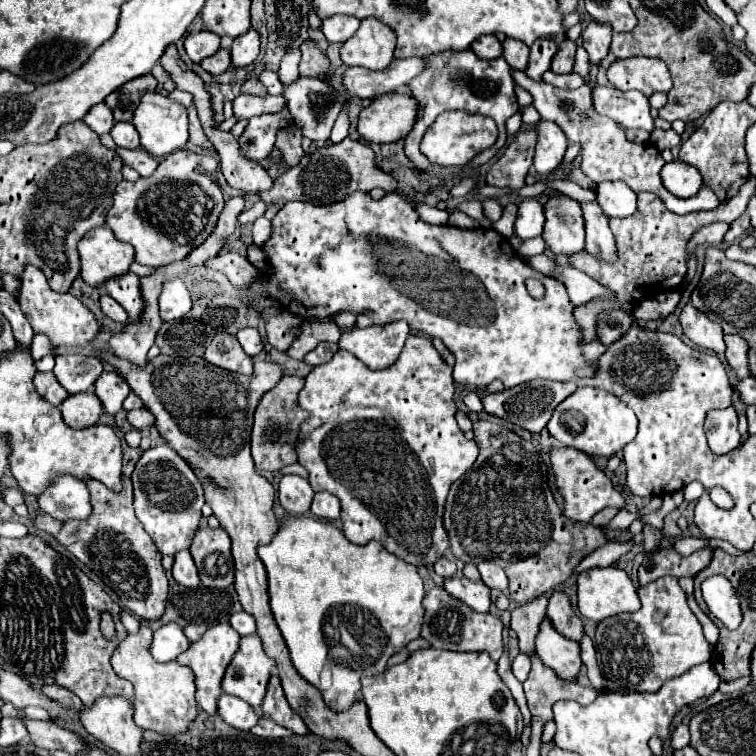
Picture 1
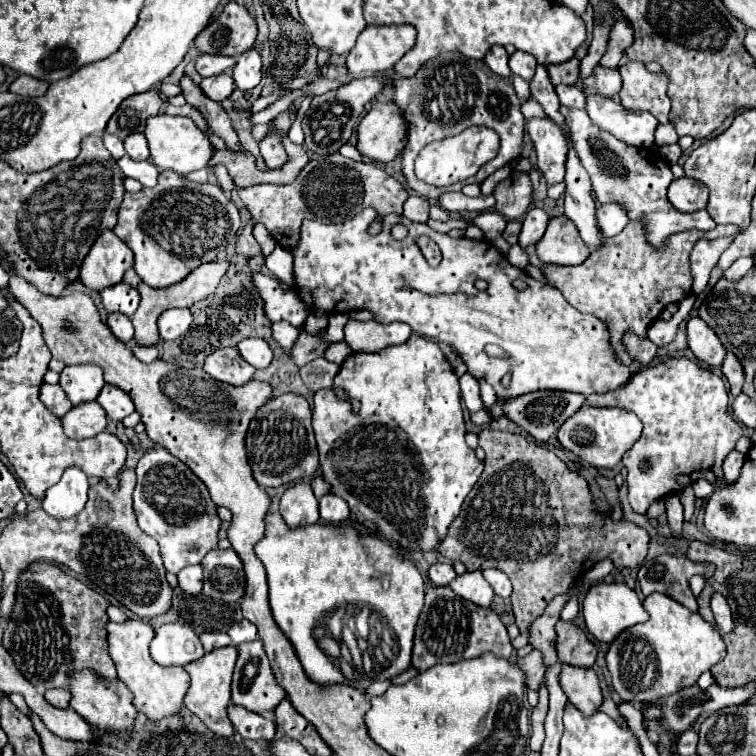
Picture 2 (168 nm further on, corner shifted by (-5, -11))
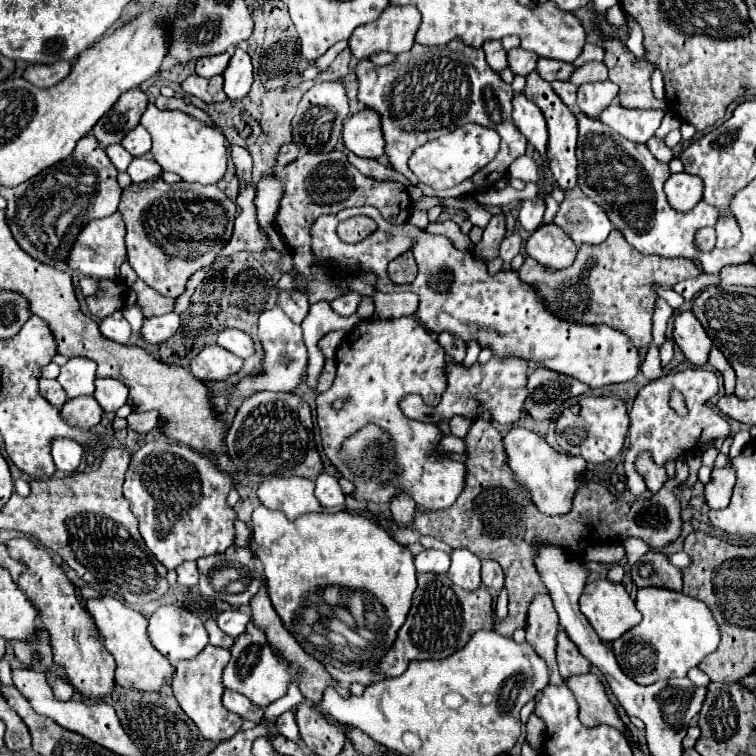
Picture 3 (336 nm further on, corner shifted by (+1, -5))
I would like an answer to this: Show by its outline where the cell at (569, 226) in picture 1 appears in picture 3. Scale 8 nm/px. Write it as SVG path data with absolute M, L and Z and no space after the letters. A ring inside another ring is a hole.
M547 223L525 241L525 251L545 267L565 269L575 261L577 245L561 227Z

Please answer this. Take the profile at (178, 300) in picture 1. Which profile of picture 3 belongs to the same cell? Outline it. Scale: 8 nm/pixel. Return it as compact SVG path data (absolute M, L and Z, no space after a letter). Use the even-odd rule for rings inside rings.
M171 311L171 313L159 315L159 317L145 319L141 335L147 343L159 345L159 343L167 341L177 329L179 329L179 315L175 311Z

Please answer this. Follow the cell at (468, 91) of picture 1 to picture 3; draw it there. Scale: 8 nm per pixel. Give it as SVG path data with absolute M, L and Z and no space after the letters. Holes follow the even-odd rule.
M457 39L447 43L445 47L431 49L415 43L413 49L401 53L395 63L385 67L377 67L371 61L359 61L357 81L359 101L381 115L383 135L387 143L385 153L389 155L391 167L397 173L405 175L409 183L419 187L424 195L457 197L471 195L477 187L493 187L495 181L507 173L507 167L525 153L527 139L515 127L511 117L513 89L493 69L489 69L483 49L461 45L461 41ZM465 123L479 123L483 127L495 129L501 135L501 149L497 157L489 165L479 169L473 177L469 177L467 181L449 191L435 191L427 187L407 167L411 151Z

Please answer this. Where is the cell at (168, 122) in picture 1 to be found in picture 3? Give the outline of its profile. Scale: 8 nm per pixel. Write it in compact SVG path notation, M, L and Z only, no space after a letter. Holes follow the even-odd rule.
M149 103L143 113L141 125L151 133L151 155L163 171L173 171L183 181L197 181L203 185L217 183L223 177L227 169L227 139L221 129L207 127L181 111L159 111L153 103Z

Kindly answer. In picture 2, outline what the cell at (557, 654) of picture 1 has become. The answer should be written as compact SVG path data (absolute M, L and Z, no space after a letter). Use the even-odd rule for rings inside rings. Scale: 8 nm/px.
M563 667L561 669L561 687L569 697L569 703L575 705L583 715L591 717L599 711L603 703L603 693L599 687L597 673L593 669Z

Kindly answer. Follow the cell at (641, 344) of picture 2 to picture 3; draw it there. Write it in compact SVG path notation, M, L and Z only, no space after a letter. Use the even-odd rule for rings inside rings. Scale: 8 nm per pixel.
M653 343L649 345L649 351L647 351L647 355L645 355L645 361L641 363L641 371L643 371L643 375L645 375L647 379L657 379L657 377L663 375L657 345L653 345Z

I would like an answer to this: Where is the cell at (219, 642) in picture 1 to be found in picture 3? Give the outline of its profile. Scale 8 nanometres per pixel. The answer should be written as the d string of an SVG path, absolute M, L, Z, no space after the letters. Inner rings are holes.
M207 645L197 657L179 661L175 665L177 671L173 677L173 695L179 701L181 709L191 717L191 721L205 735L205 739L211 739L211 741L231 739L241 729L241 723L243 723L241 717L235 717L221 705L221 697L225 691L221 683L221 673L223 673L223 667L229 663L229 657L231 657L229 649Z

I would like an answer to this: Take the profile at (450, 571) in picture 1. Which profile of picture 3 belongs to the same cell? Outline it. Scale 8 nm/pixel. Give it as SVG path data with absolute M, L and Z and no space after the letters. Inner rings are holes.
M421 551L415 555L415 569L417 573L447 573L451 559L443 551Z

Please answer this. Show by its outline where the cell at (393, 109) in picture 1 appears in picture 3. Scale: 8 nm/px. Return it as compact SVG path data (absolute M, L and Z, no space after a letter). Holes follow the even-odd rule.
M361 109L347 119L343 129L343 141L349 151L361 157L377 159L383 155L385 141L381 129L381 117L373 109Z

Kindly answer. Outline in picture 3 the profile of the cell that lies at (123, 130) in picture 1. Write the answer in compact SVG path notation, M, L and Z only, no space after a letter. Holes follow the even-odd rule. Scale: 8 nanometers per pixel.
M137 125L135 129L131 129L131 131L123 137L121 145L123 145L133 157L141 157L141 155L145 155L145 153L151 149L151 135L149 135L141 125Z

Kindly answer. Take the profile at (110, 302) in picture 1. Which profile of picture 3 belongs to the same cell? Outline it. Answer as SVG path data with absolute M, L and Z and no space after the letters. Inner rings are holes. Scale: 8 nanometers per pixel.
M115 311L115 313L107 315L105 319L101 319L99 329L101 329L101 333L107 339L117 341L117 343L123 343L123 345L127 345L129 339L131 339L131 327L129 327L127 319L119 311Z

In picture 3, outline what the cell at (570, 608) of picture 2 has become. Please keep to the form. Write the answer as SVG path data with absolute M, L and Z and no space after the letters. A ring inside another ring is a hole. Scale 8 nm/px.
M537 595L529 607L529 621L527 621L527 643L533 645L535 653L547 663L549 667L549 685L563 685L563 677L559 675L557 661L555 661L555 637L559 629L559 617L549 597Z

